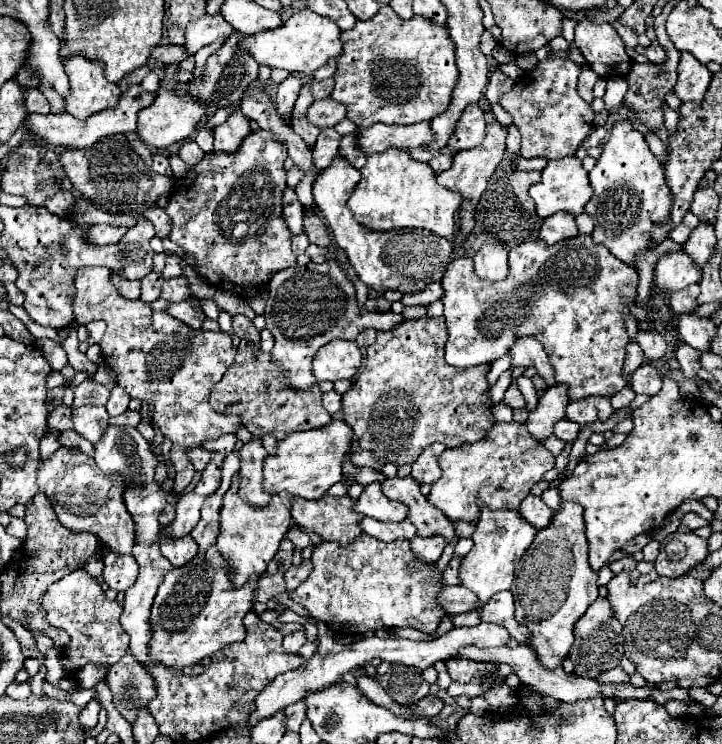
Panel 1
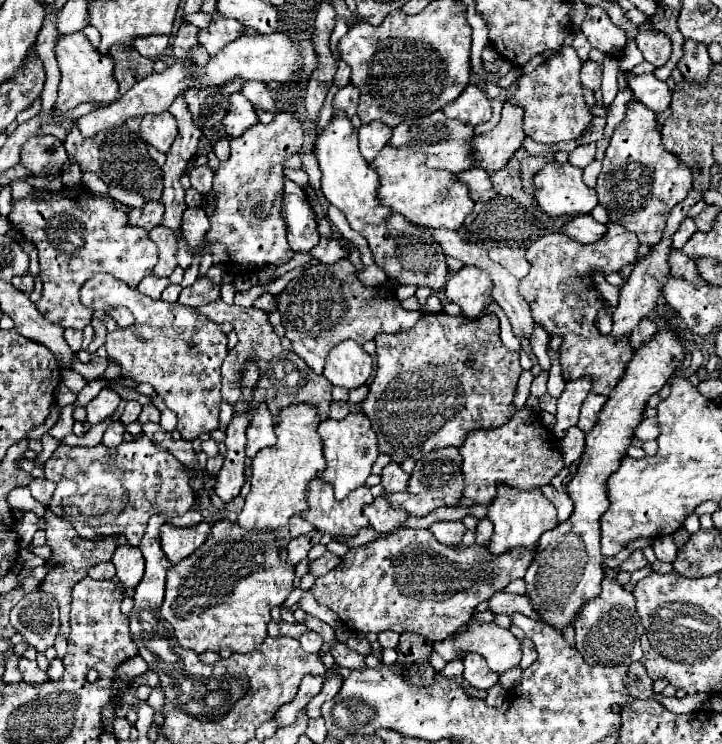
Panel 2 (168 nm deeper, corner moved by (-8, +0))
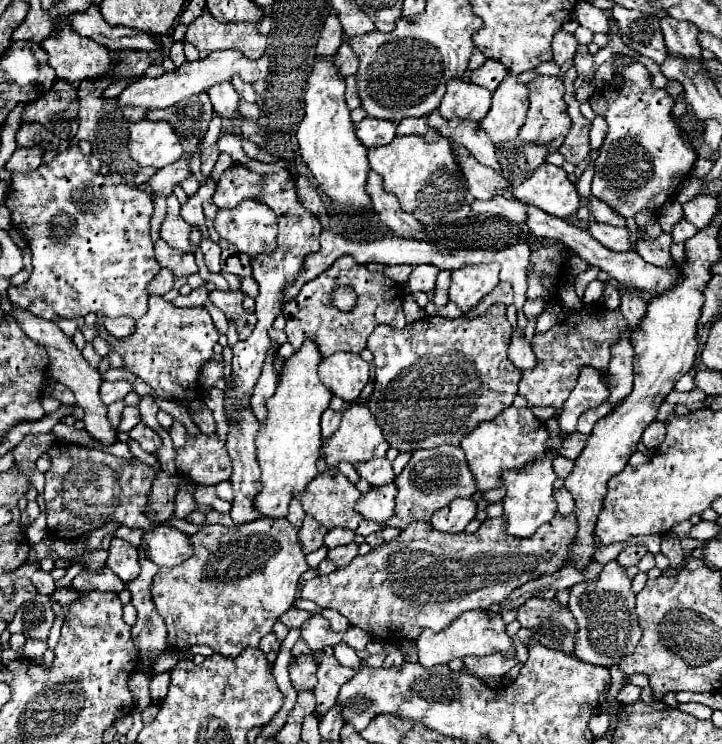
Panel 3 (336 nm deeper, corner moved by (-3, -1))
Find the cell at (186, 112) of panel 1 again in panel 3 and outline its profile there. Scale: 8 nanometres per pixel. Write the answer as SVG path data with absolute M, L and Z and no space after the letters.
M143 119L129 127L129 153L141 167L167 167L181 159L183 147L165 121Z

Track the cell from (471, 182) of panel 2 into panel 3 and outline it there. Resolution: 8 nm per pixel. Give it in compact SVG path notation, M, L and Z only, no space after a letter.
M493 199L493 201L475 201L473 205L473 211L477 213L497 213L497 215L503 215L507 217L509 221L515 221L515 223L525 223L525 207L513 199Z

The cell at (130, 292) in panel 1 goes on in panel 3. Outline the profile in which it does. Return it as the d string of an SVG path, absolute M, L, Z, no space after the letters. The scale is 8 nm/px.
M161 269L159 275L149 283L149 293L151 293L151 295L165 295L167 291L173 289L173 281L175 281L173 271Z

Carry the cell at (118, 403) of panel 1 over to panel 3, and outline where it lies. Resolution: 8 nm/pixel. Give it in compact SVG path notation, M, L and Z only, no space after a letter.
M125 407L123 415L121 415L121 423L117 425L117 431L119 431L119 433L129 433L139 421L141 421L139 409L137 409L137 407Z

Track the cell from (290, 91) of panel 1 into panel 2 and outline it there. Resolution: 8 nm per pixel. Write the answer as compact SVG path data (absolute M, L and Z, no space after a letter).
M296 110L276 114L270 124L254 124L240 138L230 140L230 158L214 172L214 212L208 216L210 230L204 242L222 242L234 270L258 270L266 264L286 264L294 252L286 240L282 220L284 162L298 154L304 144L304 128Z

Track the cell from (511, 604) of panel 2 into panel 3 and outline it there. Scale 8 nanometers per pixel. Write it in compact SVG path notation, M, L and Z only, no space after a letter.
M529 599L517 609L517 621L521 627L533 631L533 641L575 655L577 621L569 607L557 599Z

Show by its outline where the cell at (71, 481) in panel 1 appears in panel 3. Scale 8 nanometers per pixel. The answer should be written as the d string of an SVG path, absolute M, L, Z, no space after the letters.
M55 441L47 449L47 455L51 457L51 467L45 473L43 495L47 503L47 527L53 537L81 539L109 521L117 521L131 529L153 529L155 523L151 523L143 513L157 475L153 467L141 463L139 459L127 463L125 459L101 449L63 441Z

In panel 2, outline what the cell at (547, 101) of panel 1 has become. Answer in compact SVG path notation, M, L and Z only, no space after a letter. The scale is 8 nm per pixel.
M562 46L550 60L538 66L532 74L518 78L518 88L506 98L510 104L518 104L524 110L524 132L536 142L558 144L576 140L592 122L592 112L586 106L582 82L580 82L582 60L572 46Z

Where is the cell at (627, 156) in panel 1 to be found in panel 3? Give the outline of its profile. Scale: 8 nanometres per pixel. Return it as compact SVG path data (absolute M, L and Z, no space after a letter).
M617 57L615 65L623 73L623 83L597 89L589 99L595 115L605 117L609 125L595 161L591 189L613 211L631 219L637 211L659 211L659 207L675 195L683 177L693 169L697 153L685 143L681 127L673 119L671 109L675 99L665 89L655 89L651 85L651 75L645 65L623 65L623 57Z

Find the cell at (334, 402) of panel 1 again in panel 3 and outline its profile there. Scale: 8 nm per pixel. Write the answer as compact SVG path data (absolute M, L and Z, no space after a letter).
M327 409L321 417L321 441L327 441L335 431L337 431L337 425L341 423L341 413L339 411L333 411L333 409Z

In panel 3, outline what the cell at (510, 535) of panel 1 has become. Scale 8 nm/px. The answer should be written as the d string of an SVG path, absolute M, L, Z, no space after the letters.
M549 433L549 441L545 455L537 457L537 461L533 461L533 465L527 465L525 469L509 469L509 473L503 473L503 481L507 487L507 495L503 497L503 505L505 511L503 515L507 517L507 533L513 537L531 537L539 525L549 523L553 513L557 511L555 501L553 501L553 481L557 479L557 475L553 473L553 459L559 457L559 449L565 441L565 437L569 437L569 433Z

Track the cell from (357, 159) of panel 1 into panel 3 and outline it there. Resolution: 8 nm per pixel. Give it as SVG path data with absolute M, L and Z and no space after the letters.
M365 117L361 123L355 125L357 129L357 137L361 139L361 143L367 149L379 147L379 145L387 145L393 141L393 137L397 135L397 123L391 121L377 121L373 117Z

